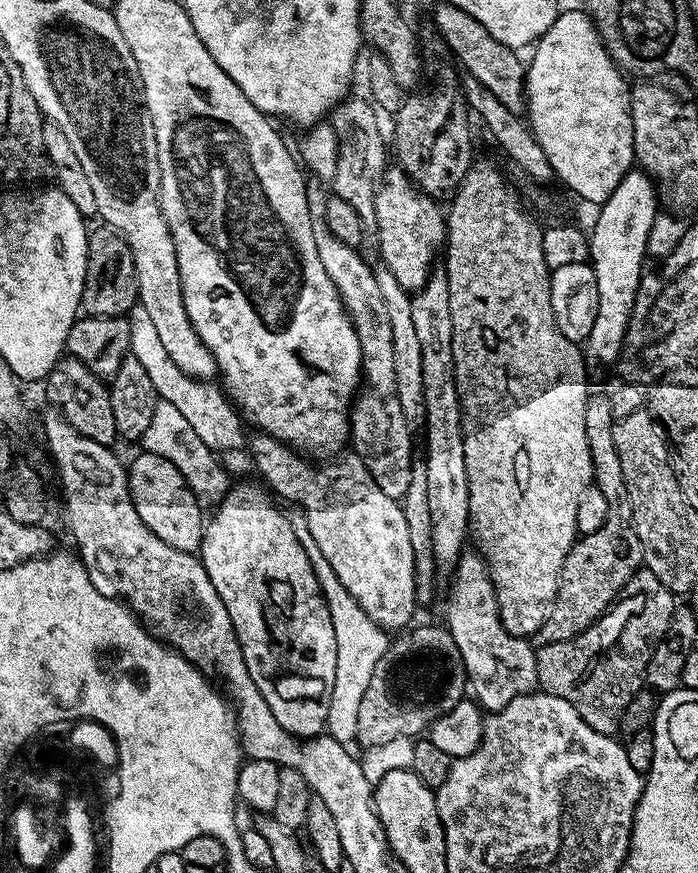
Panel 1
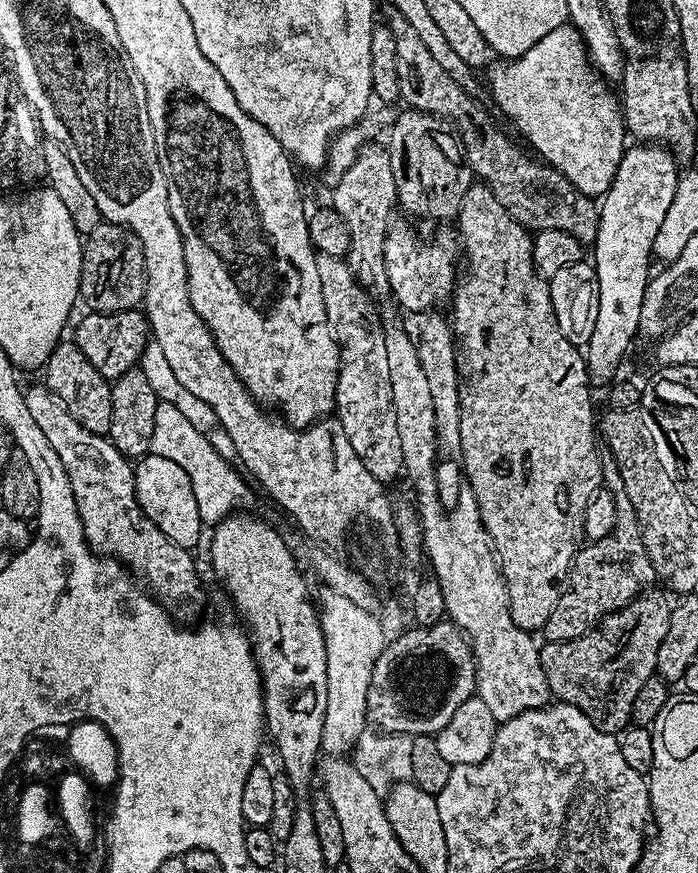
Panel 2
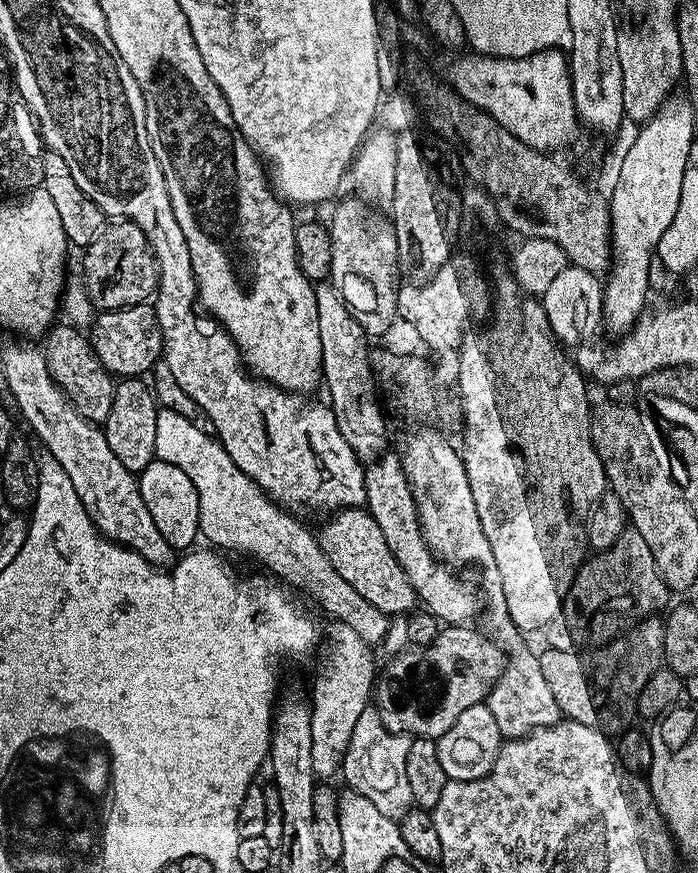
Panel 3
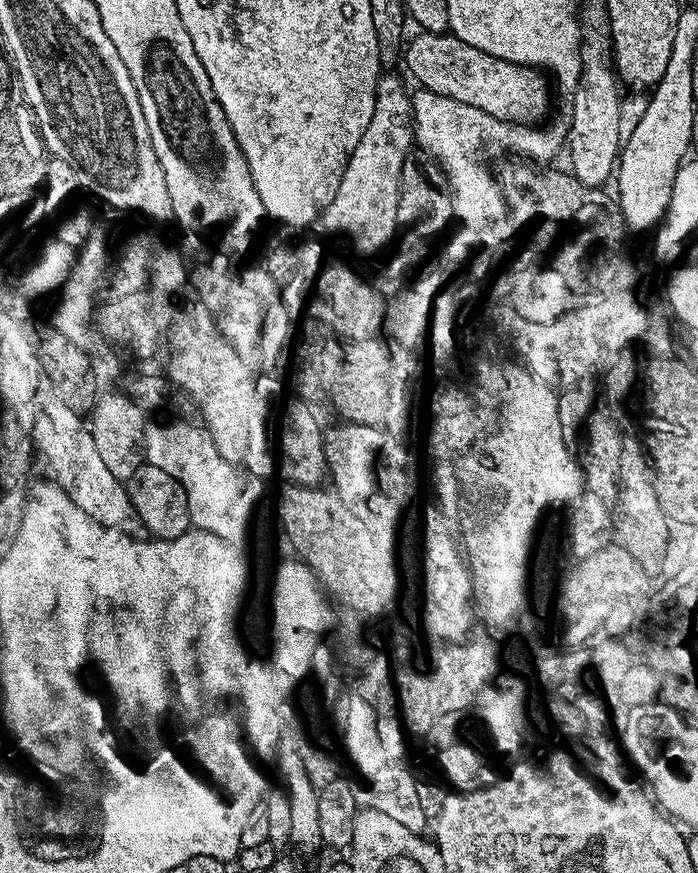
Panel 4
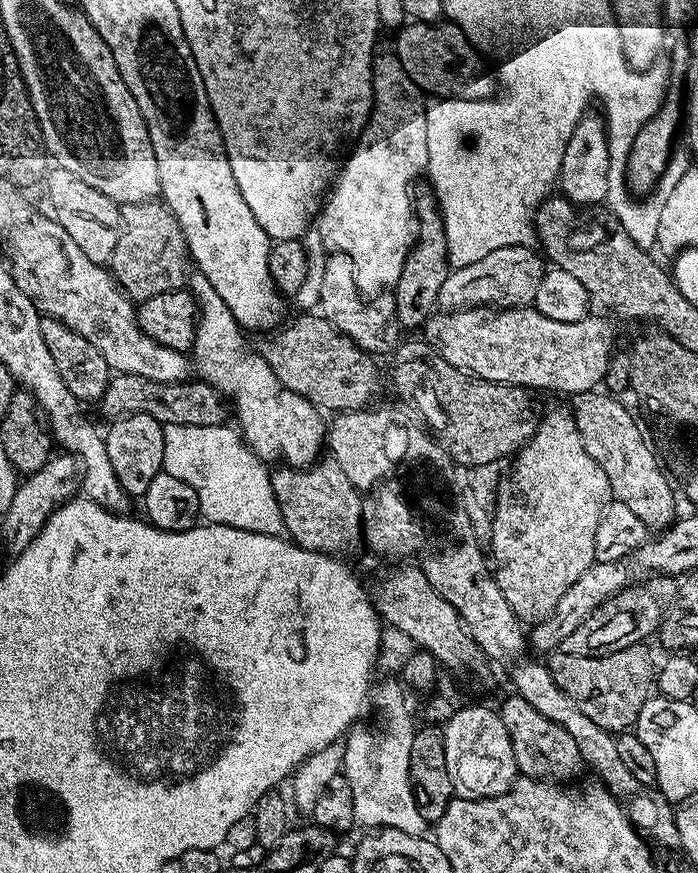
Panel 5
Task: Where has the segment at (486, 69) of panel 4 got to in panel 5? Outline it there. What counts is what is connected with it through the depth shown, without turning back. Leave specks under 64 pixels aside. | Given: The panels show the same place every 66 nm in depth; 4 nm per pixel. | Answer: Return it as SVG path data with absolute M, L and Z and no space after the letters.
M408 22L395 33L395 36L394 51L402 62L402 70L410 74L410 78L418 85L421 92L432 98L453 102L488 99L490 95L488 80L480 76L485 61L481 53L472 47L468 35L457 24Z

